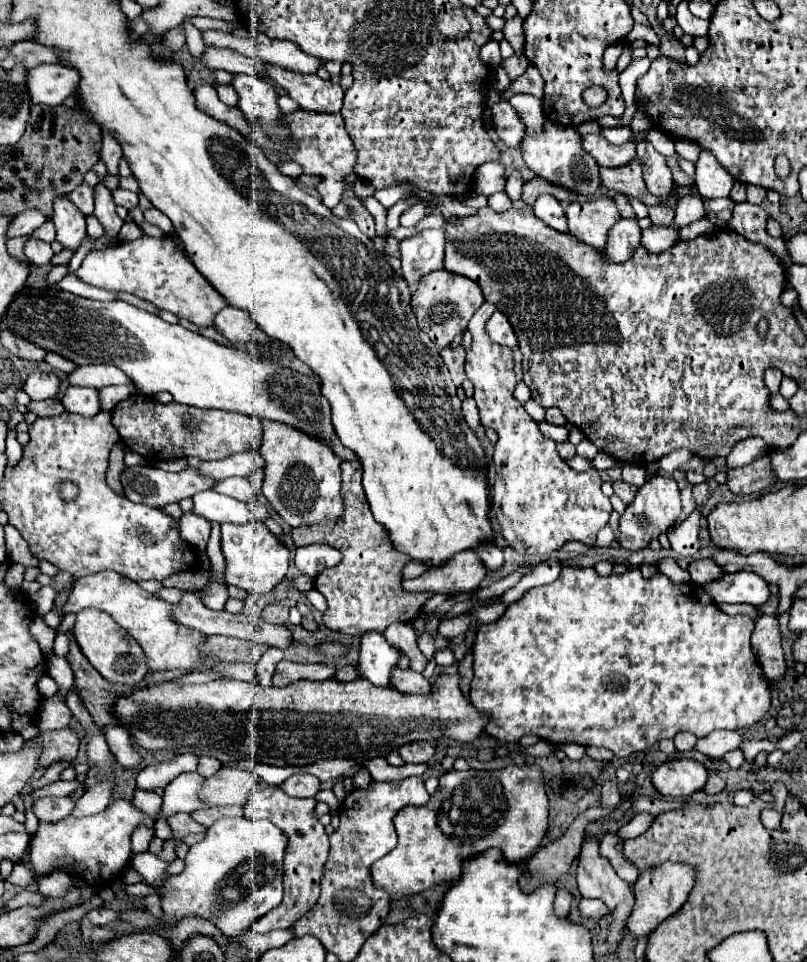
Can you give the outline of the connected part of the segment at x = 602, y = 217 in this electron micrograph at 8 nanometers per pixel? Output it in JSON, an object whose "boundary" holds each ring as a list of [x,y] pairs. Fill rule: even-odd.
{"boundary":[[[596,198],[568,204],[566,218],[572,236],[602,250],[606,246],[608,230],[618,222],[620,212],[610,198]]]}

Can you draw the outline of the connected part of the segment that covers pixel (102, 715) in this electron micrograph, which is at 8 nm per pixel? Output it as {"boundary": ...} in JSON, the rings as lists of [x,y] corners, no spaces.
{"boundary":[[[72,630],[66,632],[70,638],[70,652],[66,656],[68,664],[72,666],[74,672],[74,686],[78,698],[84,702],[86,710],[92,714],[94,722],[98,726],[114,726],[114,718],[110,718],[110,702],[118,698],[118,694],[130,694],[130,690],[138,686],[120,686],[110,680],[106,680],[94,666],[86,660],[86,656],[80,652]]]}

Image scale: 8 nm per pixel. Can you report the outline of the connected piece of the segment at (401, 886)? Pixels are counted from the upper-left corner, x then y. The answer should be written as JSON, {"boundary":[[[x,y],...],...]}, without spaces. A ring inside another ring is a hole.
{"boundary":[[[506,766],[500,770],[450,770],[440,776],[436,794],[424,806],[404,806],[394,826],[398,832],[398,846],[372,864],[372,880],[378,888],[384,888],[392,898],[404,894],[418,894],[442,880],[454,880],[460,874],[460,862],[486,848],[500,848],[510,862],[524,862],[540,846],[548,830],[548,796],[544,788],[544,772],[540,766]]]}

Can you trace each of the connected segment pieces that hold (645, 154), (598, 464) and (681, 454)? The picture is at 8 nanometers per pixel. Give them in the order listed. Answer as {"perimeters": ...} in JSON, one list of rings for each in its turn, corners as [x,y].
{"perimeters":[[[[640,142],[636,146],[638,152],[638,160],[642,164],[642,172],[644,172],[644,182],[648,186],[648,192],[654,196],[664,196],[670,194],[674,188],[674,180],[672,180],[672,172],[666,164],[666,158],[656,152],[648,142]]],[[[598,452],[598,454],[596,454],[592,460],[590,460],[590,464],[592,464],[596,470],[606,470],[606,468],[614,466],[614,458],[610,458],[608,454]]],[[[676,450],[674,454],[668,454],[666,458],[662,458],[662,460],[658,462],[658,470],[660,470],[662,474],[674,474],[674,472],[678,472],[686,462],[690,462],[690,458],[692,458],[692,452],[688,452],[688,450]]]]}

